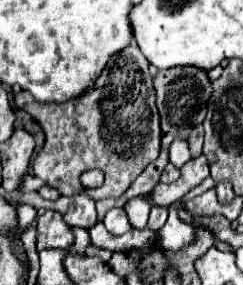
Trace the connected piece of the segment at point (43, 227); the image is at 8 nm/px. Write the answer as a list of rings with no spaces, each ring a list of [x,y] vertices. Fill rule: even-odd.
[[[45,211],[39,217],[37,225],[39,237],[37,237],[37,251],[43,249],[69,249],[73,245],[73,231],[63,221],[61,213],[57,211]]]

